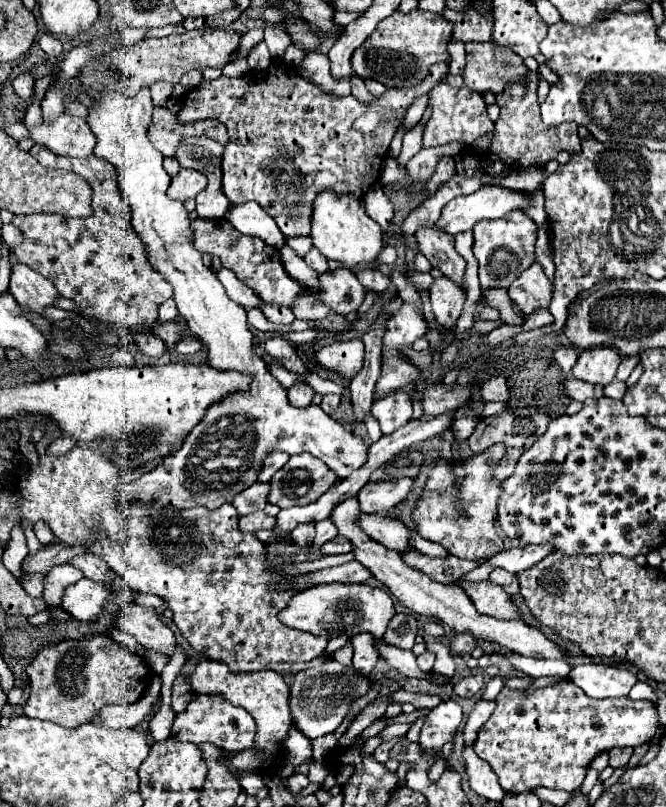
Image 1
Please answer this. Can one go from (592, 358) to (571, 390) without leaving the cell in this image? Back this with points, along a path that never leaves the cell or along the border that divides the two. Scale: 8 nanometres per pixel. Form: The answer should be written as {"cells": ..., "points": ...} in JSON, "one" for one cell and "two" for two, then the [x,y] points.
{"cells":"two","points":[[570,376],[583,380],[584,382],[589,382],[590,384],[605,386]]}

